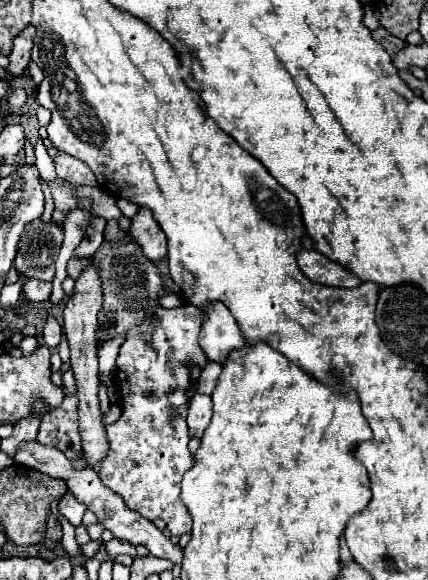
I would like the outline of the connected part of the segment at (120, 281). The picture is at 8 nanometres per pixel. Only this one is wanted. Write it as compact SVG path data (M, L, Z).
M121 216L119 228L125 232L125 238L119 242L103 242L99 250L87 258L71 256L67 262L67 276L73 280L79 280L81 272L85 272L89 266L95 266L95 272L99 274L101 290L103 290L103 306L97 314L99 330L97 330L97 346L103 346L105 342L113 340L119 334L125 334L125 340L119 348L117 360L115 360L115 374L113 382L115 388L119 388L119 404L121 404L121 418L105 426L107 438L111 442L111 454L107 462L103 462L99 478L103 478L103 484L117 492L125 504L131 510L137 510L147 520L165 520L171 534L181 536L185 532L191 532L191 516L187 514L187 508L183 502L179 502L179 482L183 472L187 472L193 466L193 454L187 448L189 442L189 428L187 428L187 392L193 384L193 368L203 370L207 364L207 358L203 350L199 348L199 332L203 322L207 320L207 314L191 304L183 304L181 308L167 310L159 306L159 294L163 290L163 280L157 270L157 266L143 254L137 240L131 236L129 226L131 220Z

